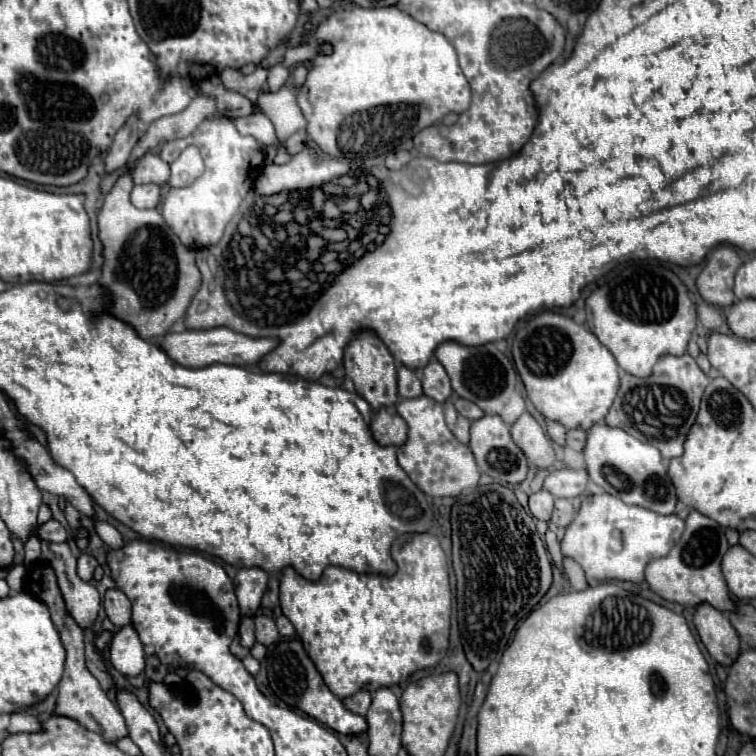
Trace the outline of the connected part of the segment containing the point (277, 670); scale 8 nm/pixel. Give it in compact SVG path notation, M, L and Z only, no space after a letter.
M292 637L292 639L280 639L278 643L268 647L266 653L266 669L268 669L268 681L272 691L292 709L300 709L302 713L314 717L316 721L324 723L326 727L330 727L336 733L342 735L358 735L362 731L366 731L366 719L360 715L354 715L350 711L344 709L342 701L328 691L328 687L324 685L318 669L314 667L314 663L310 661L310 657L306 655L302 643L298 643L300 639Z

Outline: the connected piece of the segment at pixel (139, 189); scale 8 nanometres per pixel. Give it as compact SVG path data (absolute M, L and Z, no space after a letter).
M136 185L130 195L134 207L138 209L154 209L160 203L160 187L158 185Z

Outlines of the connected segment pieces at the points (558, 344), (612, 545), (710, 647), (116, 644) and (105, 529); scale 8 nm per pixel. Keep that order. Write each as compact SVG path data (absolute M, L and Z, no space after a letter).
M544 311L530 317L516 331L512 357L520 379L524 381L526 395L534 403L534 407L546 419L562 423L566 429L590 429L594 423L602 423L614 403L614 395L618 393L621 373L626 373L592 331L588 331L584 325L574 323L570 317L552 311Z
M610 493L592 495L582 503L574 521L566 527L562 539L564 557L574 559L590 581L644 581L644 569L650 559L660 559L674 547L684 531L684 521L676 515L658 515L644 507L622 503Z
M704 603L696 607L694 613L694 627L706 647L706 651L720 663L732 665L734 659L740 655L740 639L734 631L726 613L714 609L712 605Z
M126 625L118 633L114 633L110 645L110 661L126 677L136 677L144 671L146 667L144 645L138 639L138 633L134 631L132 625Z
M96 521L96 533L98 533L98 537L108 545L108 549L118 549L118 547L122 547L122 543L124 543L120 531L118 531L116 527L112 527L110 523Z

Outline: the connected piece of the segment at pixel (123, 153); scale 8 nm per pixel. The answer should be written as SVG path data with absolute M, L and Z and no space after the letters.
M130 117L128 123L116 133L116 139L106 155L106 173L112 173L116 169L120 169L122 165L126 165L128 161L128 155L130 155L130 149L134 147L134 143L138 141L138 119L136 117Z

